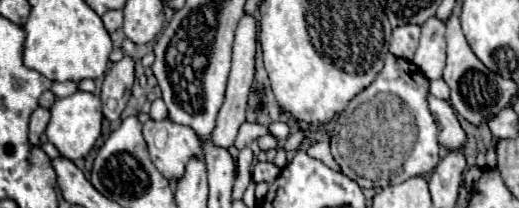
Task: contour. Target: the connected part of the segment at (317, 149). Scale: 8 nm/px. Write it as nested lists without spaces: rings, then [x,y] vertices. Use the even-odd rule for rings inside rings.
[[[318,141],[318,143],[310,145],[310,149],[308,149],[306,153],[308,153],[310,157],[314,157],[314,159],[322,161],[322,163],[324,163],[324,165],[328,165],[330,169],[340,171],[338,163],[334,161],[334,157],[332,157],[332,153],[330,153],[330,145],[328,145],[328,141]]]

